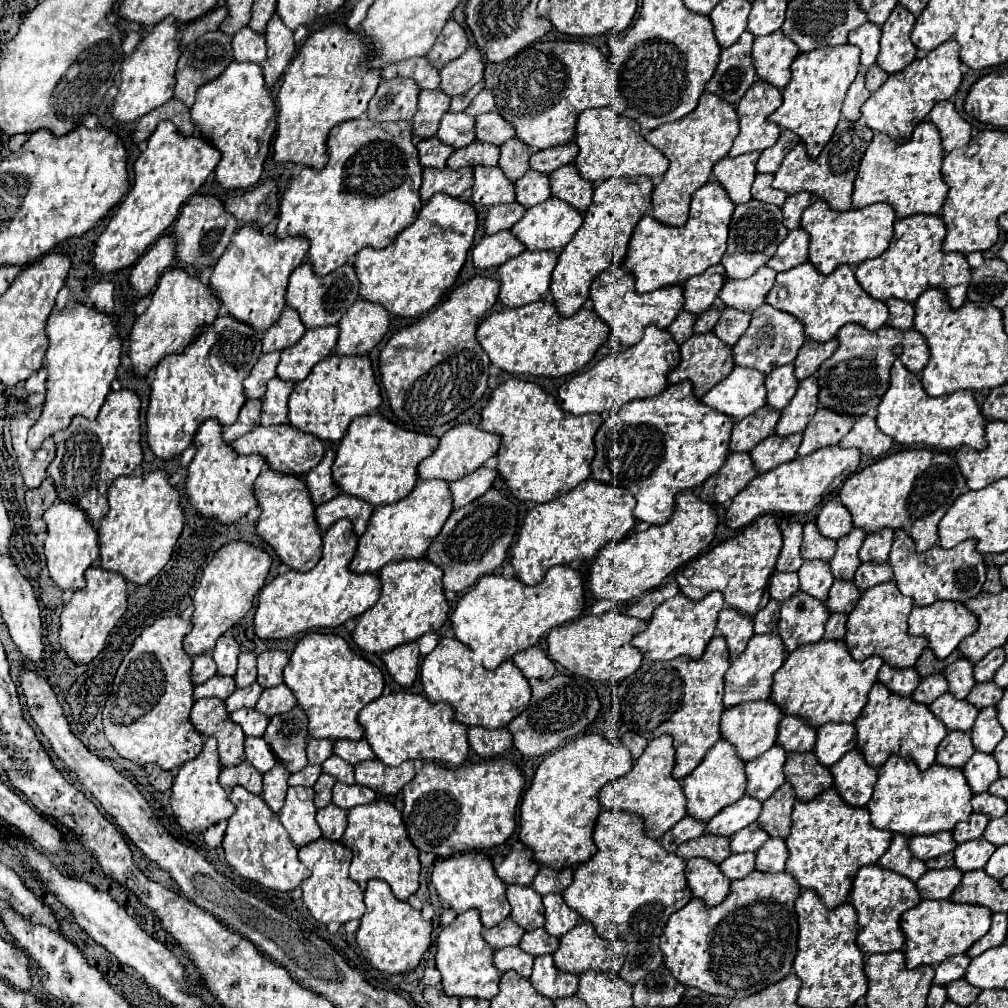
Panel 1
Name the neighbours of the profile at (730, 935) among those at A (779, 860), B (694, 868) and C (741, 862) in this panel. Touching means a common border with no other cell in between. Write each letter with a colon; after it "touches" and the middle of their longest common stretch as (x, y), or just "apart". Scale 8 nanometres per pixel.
A: touches (769, 871)
B: touches (718, 903)
C: touches (743, 877)

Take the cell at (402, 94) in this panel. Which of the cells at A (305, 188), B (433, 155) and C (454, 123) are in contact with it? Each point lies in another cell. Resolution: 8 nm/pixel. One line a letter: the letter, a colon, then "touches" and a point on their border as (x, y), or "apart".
A: touches (386, 121)
B: apart
C: apart

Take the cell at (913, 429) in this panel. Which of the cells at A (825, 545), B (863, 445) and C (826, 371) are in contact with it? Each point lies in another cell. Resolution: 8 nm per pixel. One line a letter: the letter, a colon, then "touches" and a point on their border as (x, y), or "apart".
A: apart
B: touches (881, 429)
C: touches (888, 378)

